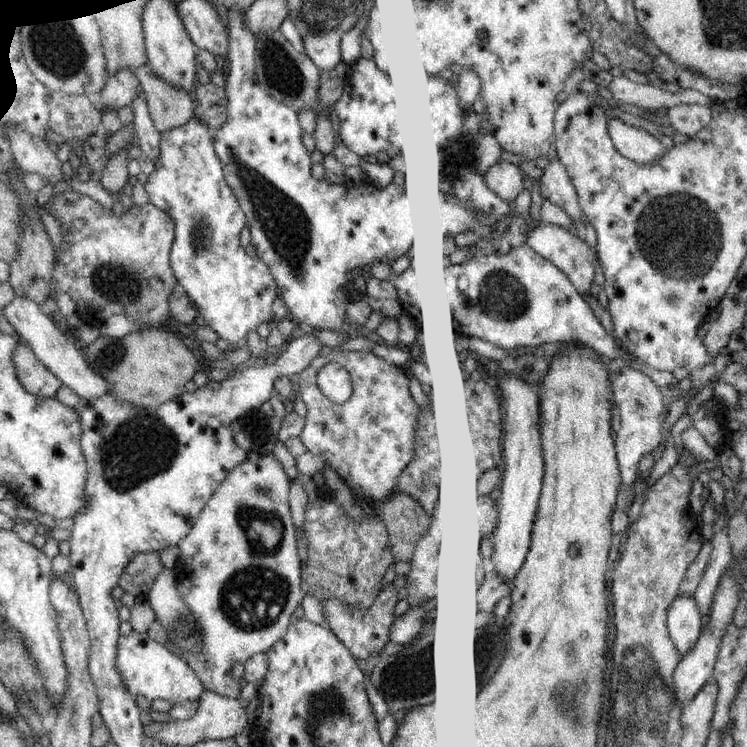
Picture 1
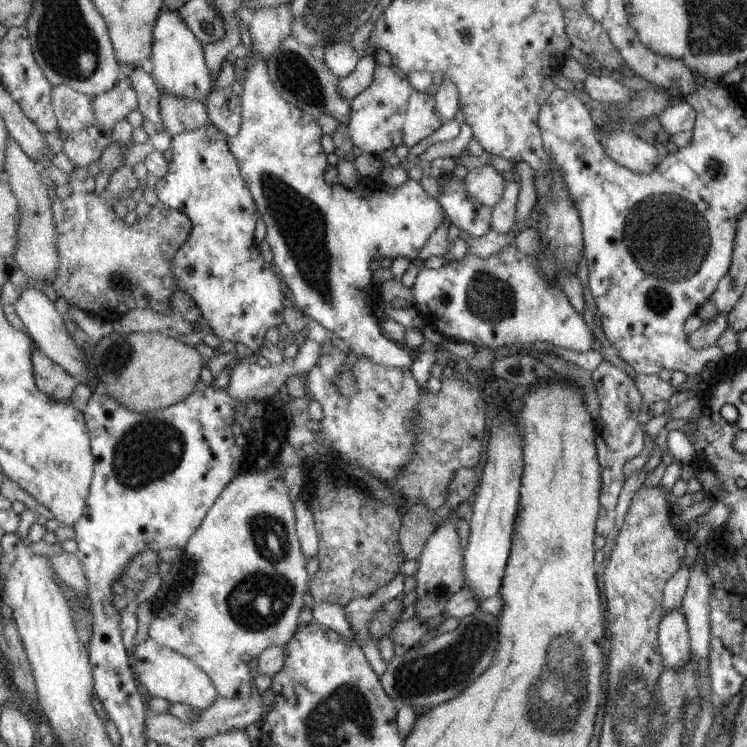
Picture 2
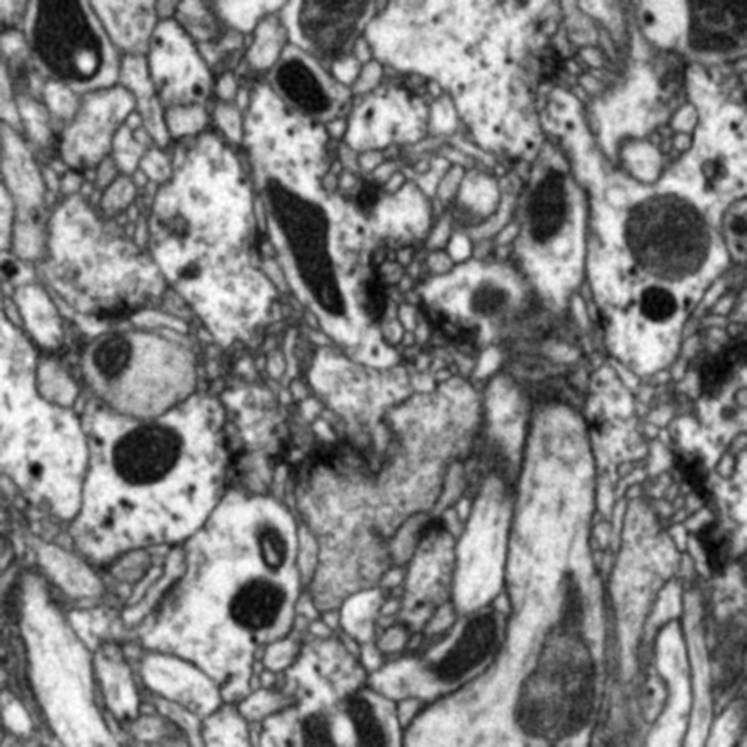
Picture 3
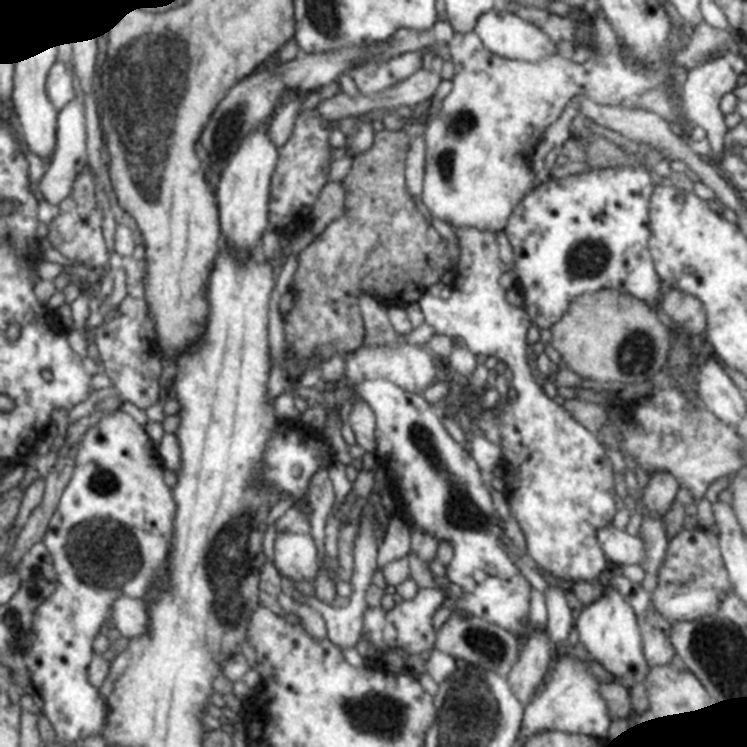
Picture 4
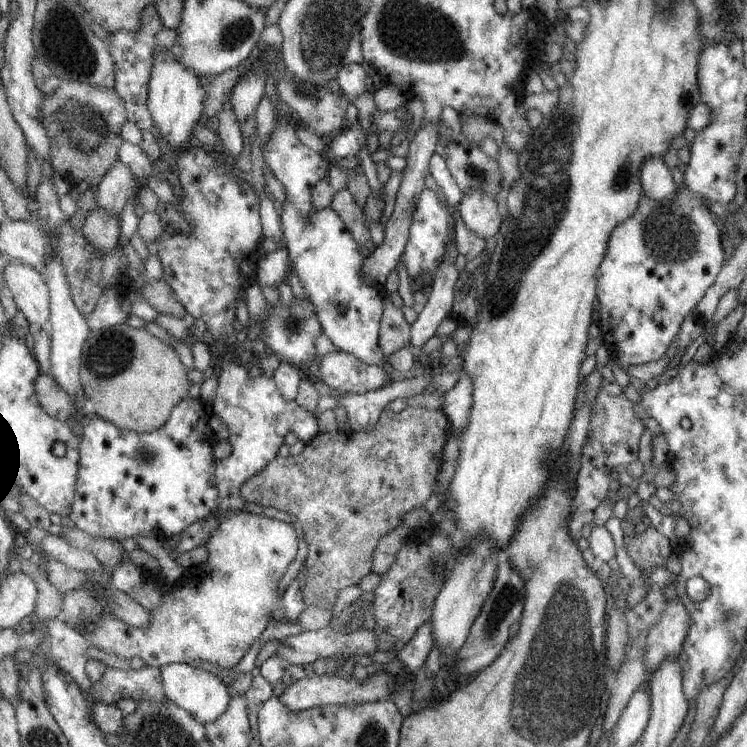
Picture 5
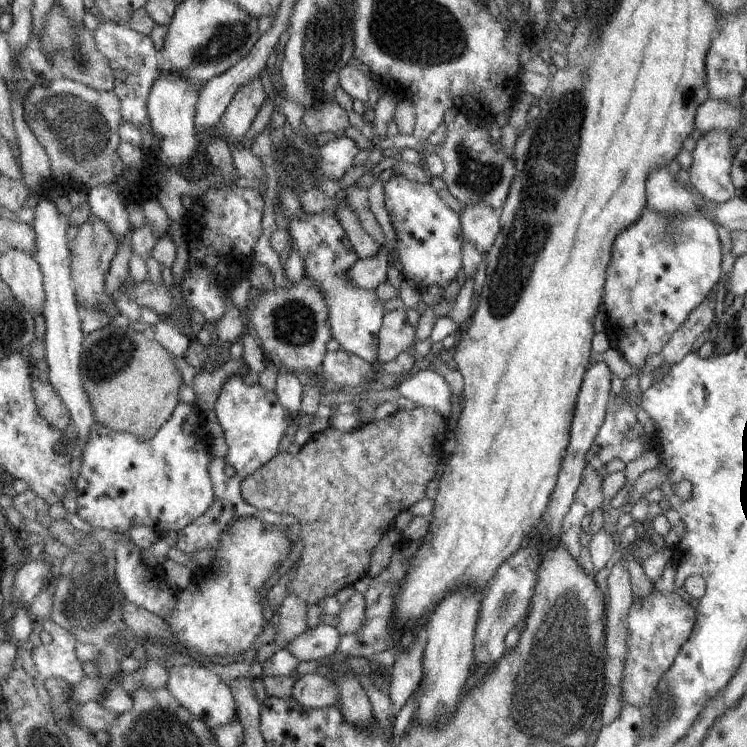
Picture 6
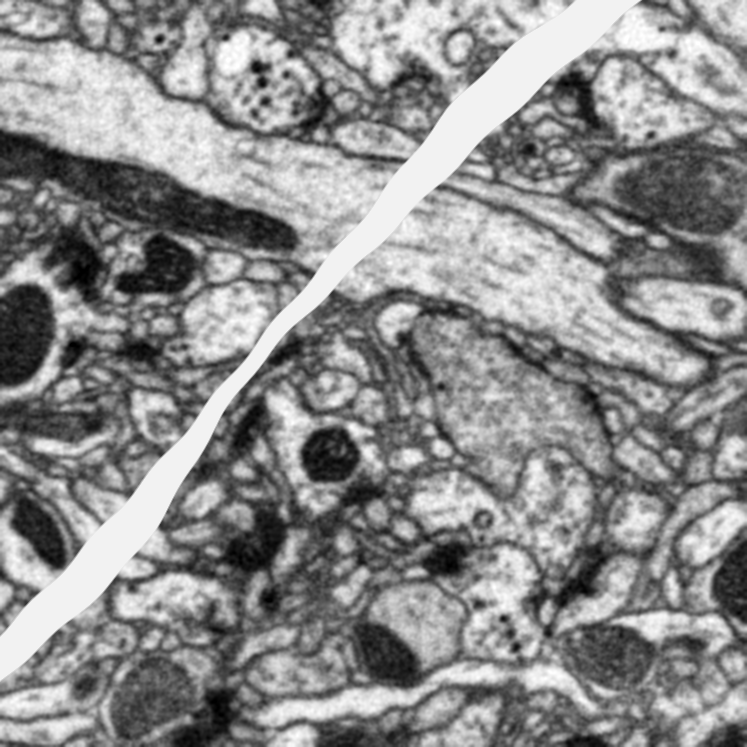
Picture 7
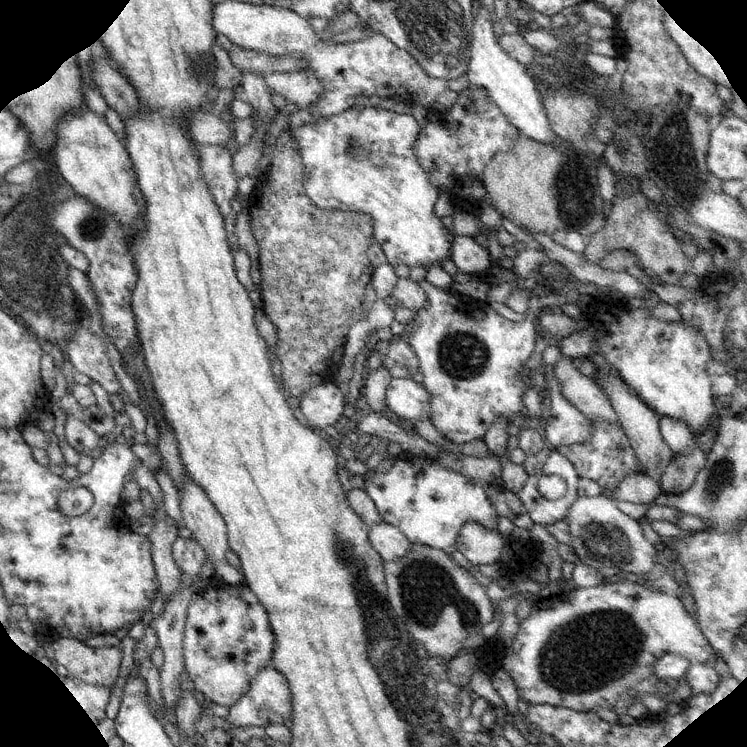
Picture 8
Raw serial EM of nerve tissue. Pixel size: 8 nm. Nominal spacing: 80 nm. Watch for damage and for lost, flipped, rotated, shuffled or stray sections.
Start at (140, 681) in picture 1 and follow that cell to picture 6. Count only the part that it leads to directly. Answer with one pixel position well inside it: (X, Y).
(199, 691)

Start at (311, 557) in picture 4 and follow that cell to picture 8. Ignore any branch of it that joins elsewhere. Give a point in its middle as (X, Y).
(392, 545)

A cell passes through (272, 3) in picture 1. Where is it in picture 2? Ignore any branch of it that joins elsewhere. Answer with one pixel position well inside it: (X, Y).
(267, 26)

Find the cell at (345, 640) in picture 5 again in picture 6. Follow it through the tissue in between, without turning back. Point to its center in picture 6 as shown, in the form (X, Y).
(314, 644)

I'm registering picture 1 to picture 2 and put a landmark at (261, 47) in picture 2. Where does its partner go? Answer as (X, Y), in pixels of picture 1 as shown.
(248, 48)

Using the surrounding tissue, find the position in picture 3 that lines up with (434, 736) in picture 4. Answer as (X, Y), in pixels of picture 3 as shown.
(366, 6)

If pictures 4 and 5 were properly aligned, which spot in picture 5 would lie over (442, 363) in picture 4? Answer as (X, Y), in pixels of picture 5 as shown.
(304, 374)

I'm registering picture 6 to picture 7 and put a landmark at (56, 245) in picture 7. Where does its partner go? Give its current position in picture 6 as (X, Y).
(506, 68)

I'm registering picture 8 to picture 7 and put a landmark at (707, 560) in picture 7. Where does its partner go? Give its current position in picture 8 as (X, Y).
(293, 9)

